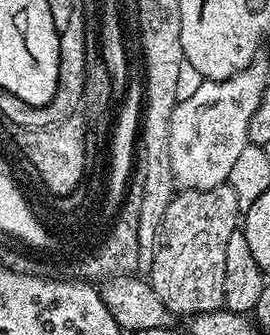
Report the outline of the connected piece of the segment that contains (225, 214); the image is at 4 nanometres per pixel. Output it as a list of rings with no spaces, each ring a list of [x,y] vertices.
[[[227,185],[202,190],[183,190],[174,194],[159,225],[159,236],[155,240],[148,279],[158,298],[175,317],[191,318],[202,312],[219,310],[224,305],[223,281],[225,279],[226,243],[238,228],[240,211],[236,194]]]

